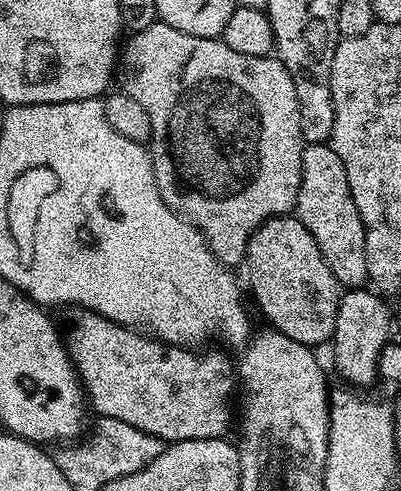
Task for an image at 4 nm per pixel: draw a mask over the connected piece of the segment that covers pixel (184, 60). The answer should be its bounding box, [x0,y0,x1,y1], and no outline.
[119,21,306,269]

